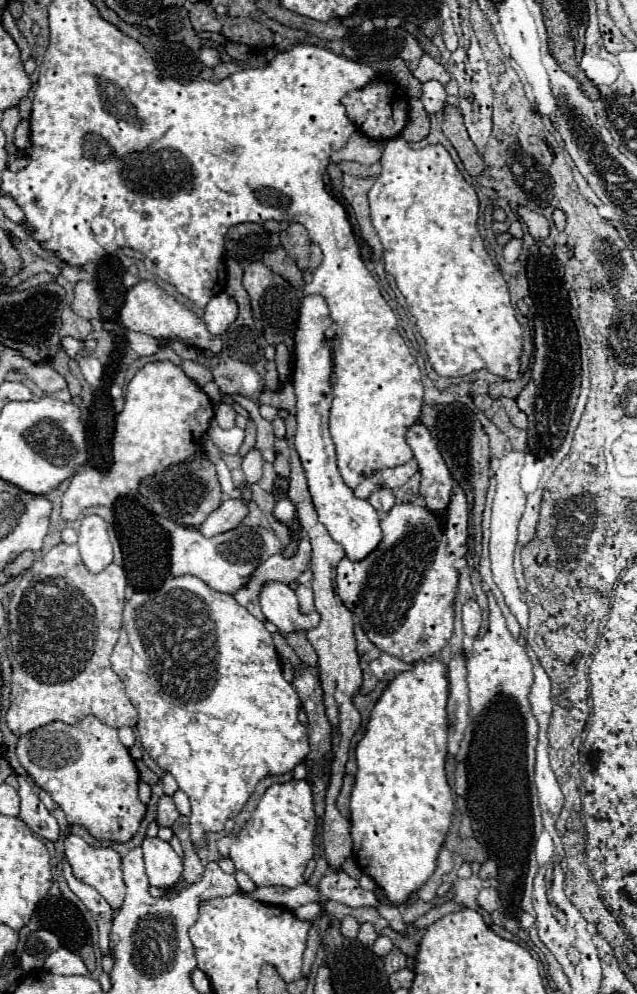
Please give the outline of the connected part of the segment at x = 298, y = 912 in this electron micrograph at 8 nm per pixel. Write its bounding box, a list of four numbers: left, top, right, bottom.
[293,902,321,920]

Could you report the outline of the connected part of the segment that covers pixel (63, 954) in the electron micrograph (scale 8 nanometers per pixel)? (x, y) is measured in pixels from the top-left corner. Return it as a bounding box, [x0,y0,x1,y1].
[45,948,89,976]

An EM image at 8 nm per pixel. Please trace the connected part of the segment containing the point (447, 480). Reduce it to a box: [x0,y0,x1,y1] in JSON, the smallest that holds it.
[407,420,453,512]

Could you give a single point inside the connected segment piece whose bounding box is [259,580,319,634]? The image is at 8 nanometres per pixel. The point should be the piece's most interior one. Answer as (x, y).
(279, 604)

